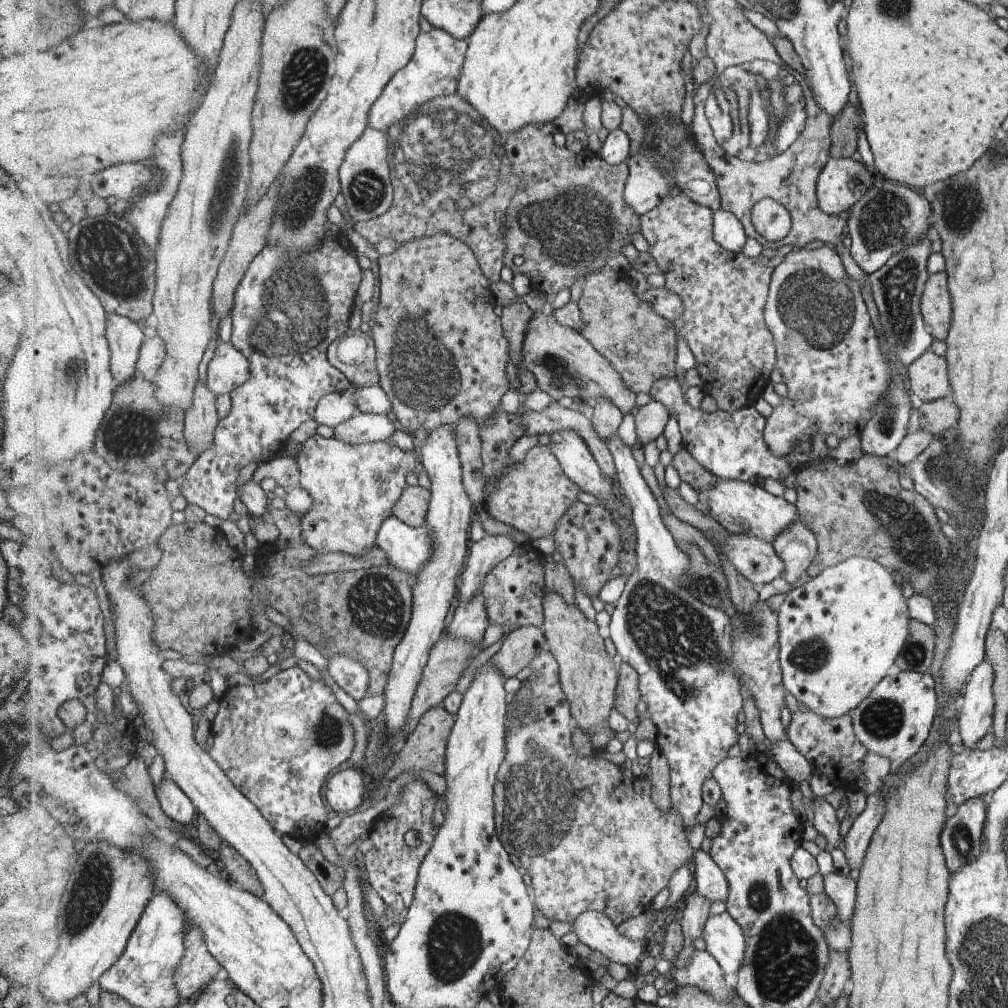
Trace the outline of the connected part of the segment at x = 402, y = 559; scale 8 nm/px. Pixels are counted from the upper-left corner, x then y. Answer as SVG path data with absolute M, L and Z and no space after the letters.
M393 514L381 525L377 544L385 550L389 564L410 576L412 588L434 549L430 529L426 524L419 528L409 526Z

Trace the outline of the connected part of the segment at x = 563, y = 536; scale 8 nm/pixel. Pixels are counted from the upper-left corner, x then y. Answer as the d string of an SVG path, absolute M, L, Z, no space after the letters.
M577 501L561 517L553 536L556 549L563 556L562 562L570 570L576 586L581 586L589 598L597 597L599 590L615 574L624 550L622 530L612 513L603 505L587 505Z

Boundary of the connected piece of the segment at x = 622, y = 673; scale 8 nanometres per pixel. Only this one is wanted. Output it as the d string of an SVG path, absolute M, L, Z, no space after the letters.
M622 661L619 667L619 680L615 688L614 709L628 722L640 722L643 715L637 712L640 694L640 674L631 664Z

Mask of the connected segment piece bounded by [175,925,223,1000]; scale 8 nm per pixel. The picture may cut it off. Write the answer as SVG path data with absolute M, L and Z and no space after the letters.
M193 925L186 937L185 956L176 970L176 987L182 998L195 999L214 981L222 964L208 949L204 932Z

